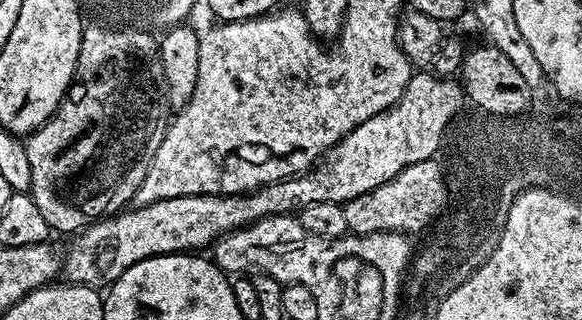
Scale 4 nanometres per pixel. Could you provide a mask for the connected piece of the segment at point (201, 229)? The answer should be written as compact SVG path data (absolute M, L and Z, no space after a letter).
M432 72L411 73L408 84L395 106L391 106L383 114L364 120L364 124L360 124L351 134L341 138L333 150L305 174L273 182L248 194L201 194L176 196L172 200L156 200L156 204L126 208L117 214L90 223L81 232L73 235L74 243L64 250L65 281L76 286L106 288L124 272L128 272L132 264L140 264L140 260L148 260L161 254L198 252L203 249L201 246L209 247L233 230L253 226L262 218L277 219L278 214L290 214L293 210L294 213L300 212L312 204L321 202L345 204L356 196L364 196L364 192L380 188L380 184L388 184L388 180L395 178L404 168L427 161L437 153L438 147L442 144L442 135L446 133L447 126L456 115L456 108L464 99L463 87L457 81L449 82L446 78L437 78L436 75L428 73Z

